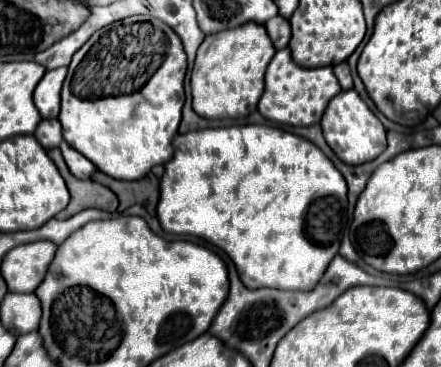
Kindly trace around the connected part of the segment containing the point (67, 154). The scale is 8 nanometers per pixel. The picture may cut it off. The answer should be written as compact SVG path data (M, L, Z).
M61 141L59 149L61 149L61 153L63 153L63 159L65 159L69 171L71 171L75 177L79 177L79 179L89 179L89 177L95 173L95 165L93 165L89 159L85 159L81 153L77 153L77 151L75 151L71 145L67 145L65 141Z

